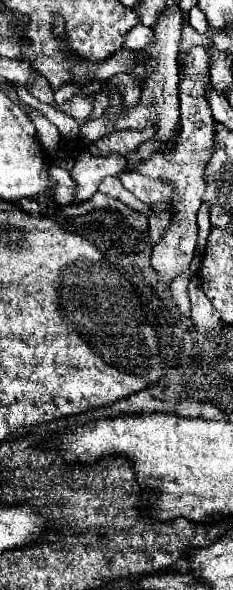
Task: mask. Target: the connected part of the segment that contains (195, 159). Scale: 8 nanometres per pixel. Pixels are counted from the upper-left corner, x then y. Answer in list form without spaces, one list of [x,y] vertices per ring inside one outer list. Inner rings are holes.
[[[193,47],[189,51],[179,53],[177,59],[181,79],[179,79],[179,101],[181,101],[181,133],[177,147],[171,155],[161,155],[155,153],[153,157],[141,161],[139,165],[133,167],[135,173],[141,173],[151,179],[161,179],[161,181],[171,181],[175,185],[175,195],[173,195],[173,207],[175,215],[171,221],[171,227],[167,233],[161,237],[161,241],[153,247],[151,255],[151,265],[159,273],[159,277],[165,283],[171,283],[175,275],[191,275],[189,263],[195,255],[195,243],[197,243],[197,209],[201,205],[201,195],[205,191],[205,181],[203,181],[203,169],[205,163],[211,159],[211,149],[213,149],[213,115],[205,97],[205,83],[209,81],[209,55],[203,47]]]

